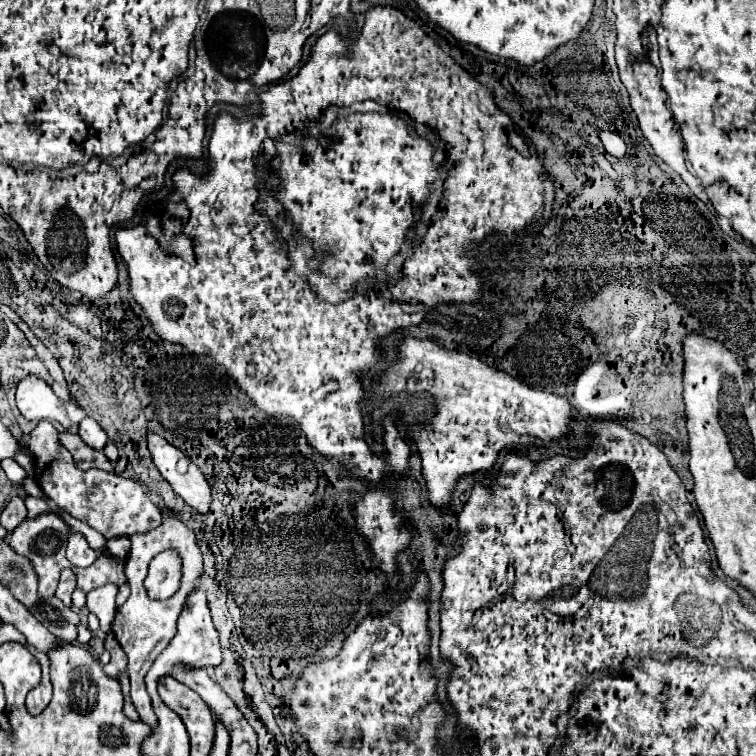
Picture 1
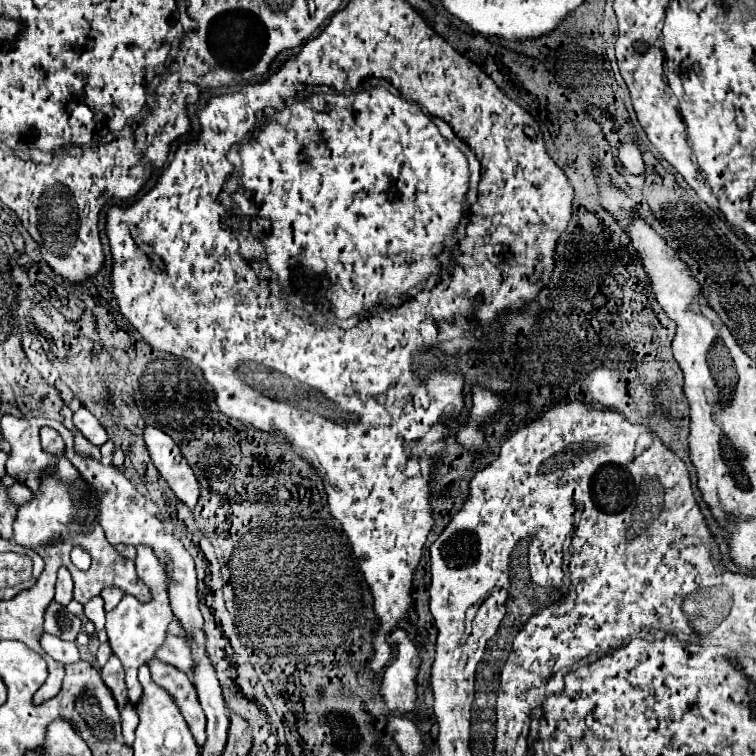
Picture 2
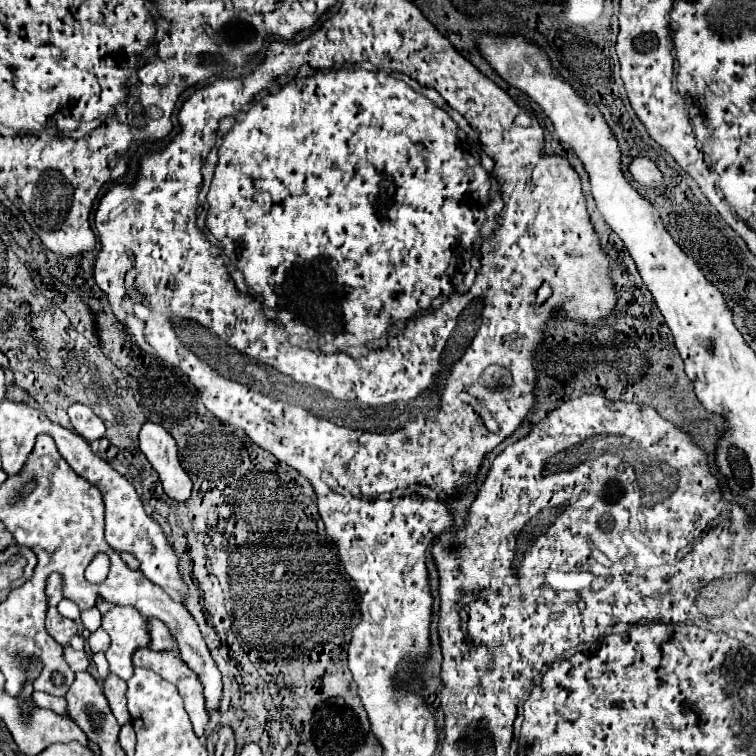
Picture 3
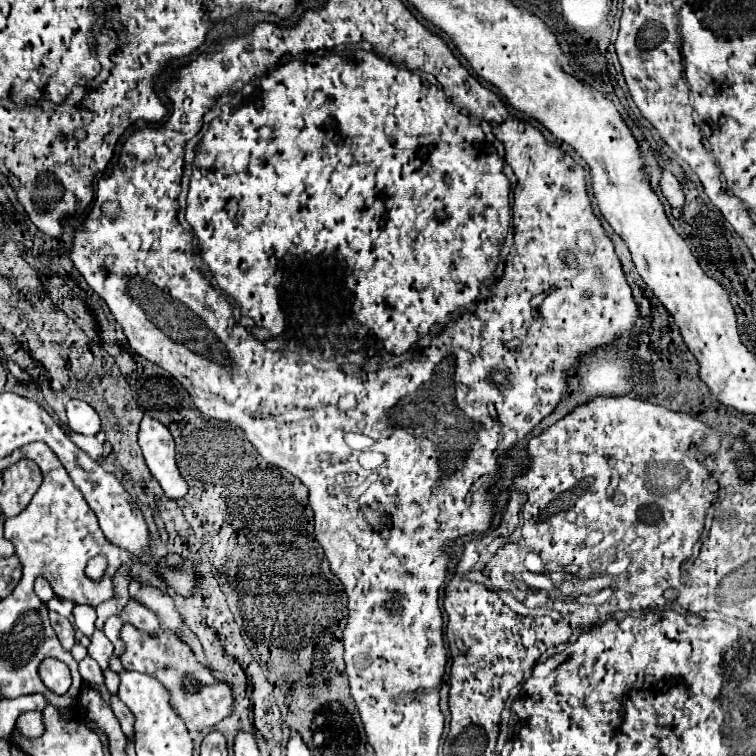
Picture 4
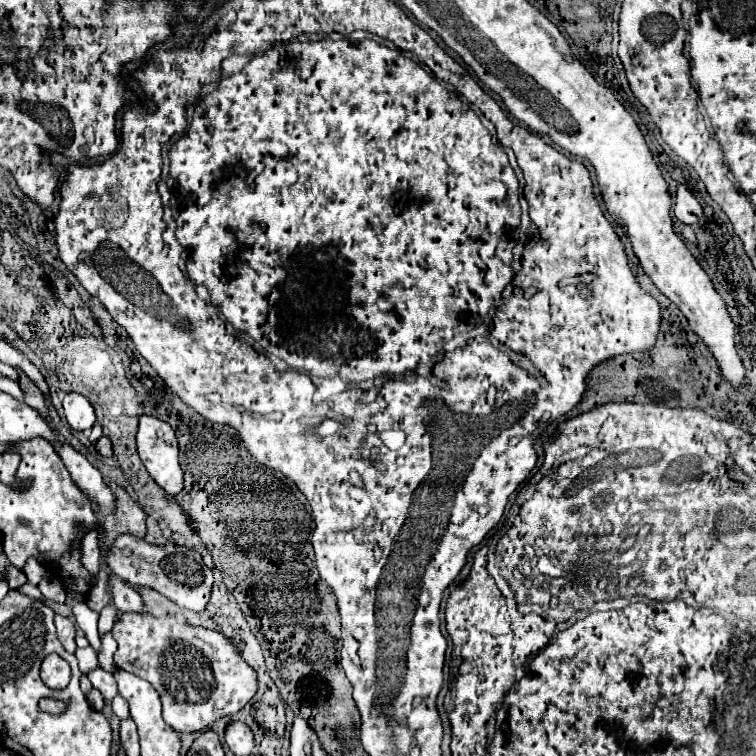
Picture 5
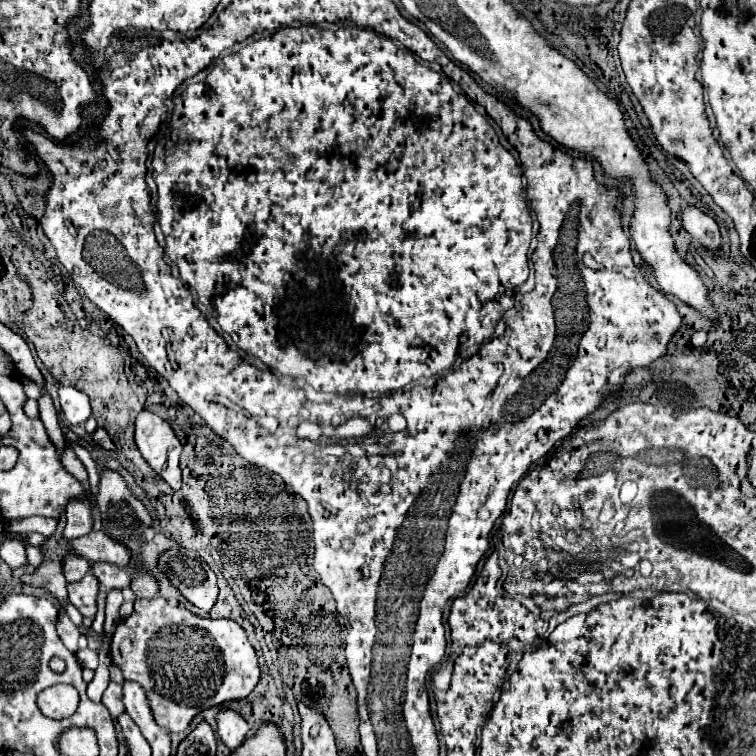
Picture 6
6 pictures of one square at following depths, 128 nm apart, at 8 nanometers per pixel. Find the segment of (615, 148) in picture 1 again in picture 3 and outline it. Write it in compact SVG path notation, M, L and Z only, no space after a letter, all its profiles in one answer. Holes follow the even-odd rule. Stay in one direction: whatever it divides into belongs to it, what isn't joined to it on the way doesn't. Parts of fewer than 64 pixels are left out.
M636 156L632 158L630 166L628 166L630 176L644 184L644 186L654 186L654 188L664 188L664 180L662 180L662 172L656 168L656 164L650 158L644 156Z

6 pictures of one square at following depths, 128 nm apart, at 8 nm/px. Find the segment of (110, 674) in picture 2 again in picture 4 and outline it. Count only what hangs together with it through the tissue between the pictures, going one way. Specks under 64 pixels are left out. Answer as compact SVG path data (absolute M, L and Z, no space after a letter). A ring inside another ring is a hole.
M112 696L110 698L110 708L116 714L116 718L118 718L120 726L122 726L122 732L128 738L132 738L134 736L134 716L132 716L132 712L122 704L122 700L118 696Z

